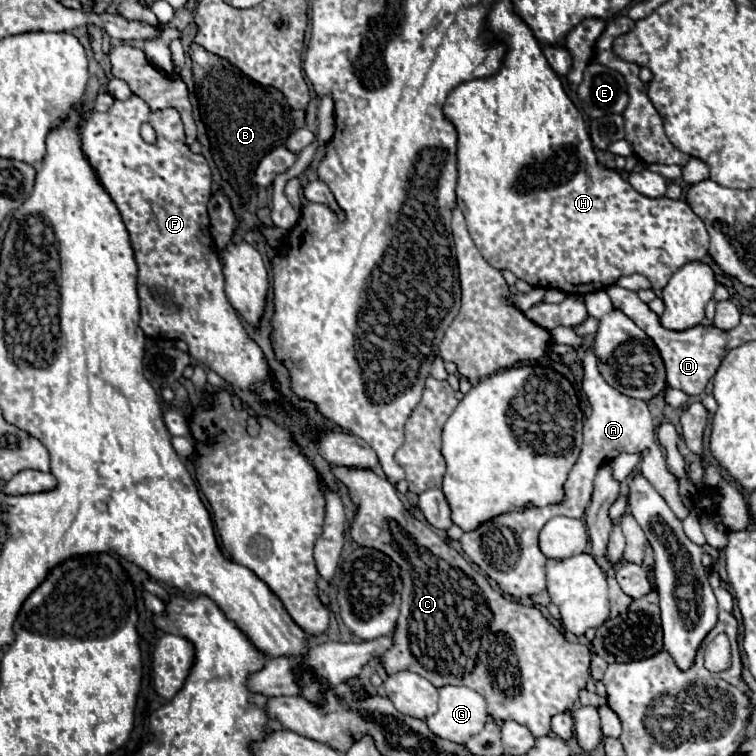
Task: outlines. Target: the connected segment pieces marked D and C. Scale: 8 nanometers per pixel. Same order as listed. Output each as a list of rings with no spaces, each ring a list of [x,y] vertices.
[[[611,286],[611,288],[607,288],[607,294],[609,294],[611,302],[621,312],[625,312],[639,328],[643,328],[653,338],[655,346],[659,348],[659,352],[665,360],[667,384],[683,390],[689,396],[701,394],[705,390],[707,382],[711,380],[711,376],[717,372],[721,360],[727,354],[727,332],[719,330],[715,326],[703,326],[703,324],[697,324],[697,326],[693,326],[689,330],[681,330],[681,332],[667,330],[667,328],[661,326],[659,316],[645,302],[639,300],[637,292],[631,292],[631,290],[625,290],[625,288],[619,288],[619,286]]]
[[[331,466],[331,474],[347,486],[357,508],[355,518],[351,520],[351,538],[359,546],[371,546],[385,552],[401,568],[403,594],[401,614],[393,632],[395,644],[383,656],[383,668],[387,674],[409,670],[427,678],[435,688],[447,684],[467,686],[485,698],[487,712],[495,720],[513,720],[529,728],[535,738],[547,736],[551,732],[551,718],[573,710],[579,702],[579,690],[585,688],[589,678],[589,648],[567,642],[539,608],[507,600],[501,592],[493,590],[489,580],[457,550],[447,546],[431,526],[407,512],[395,486],[387,478],[377,476],[373,470],[345,470],[345,466]]]

